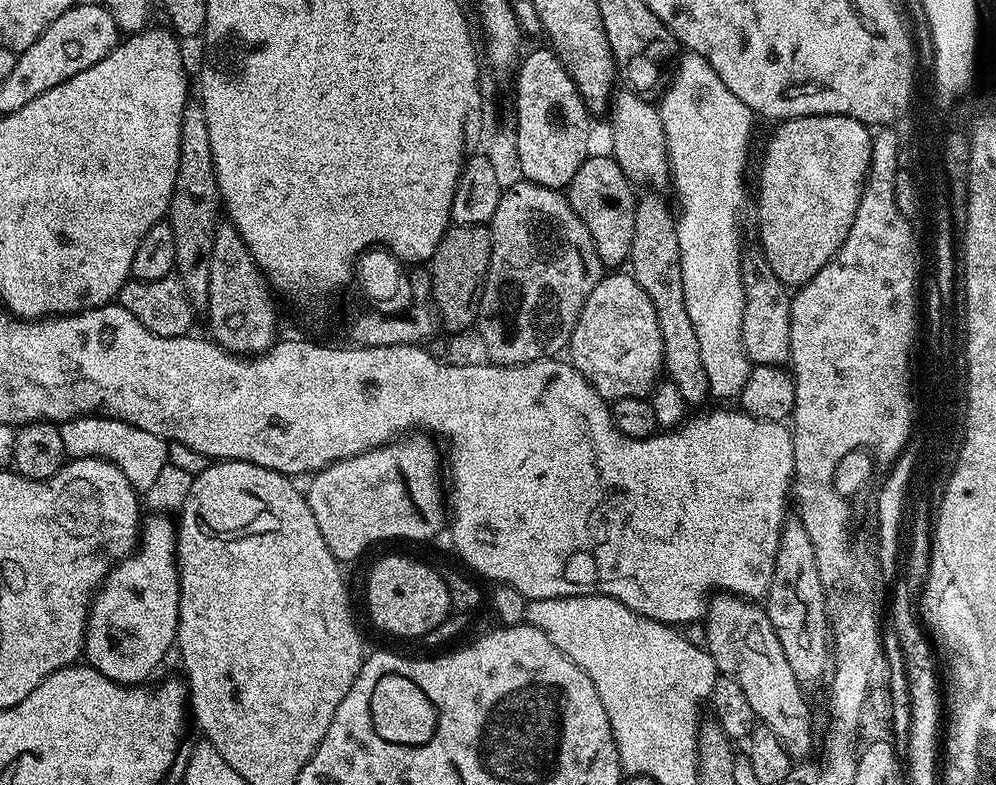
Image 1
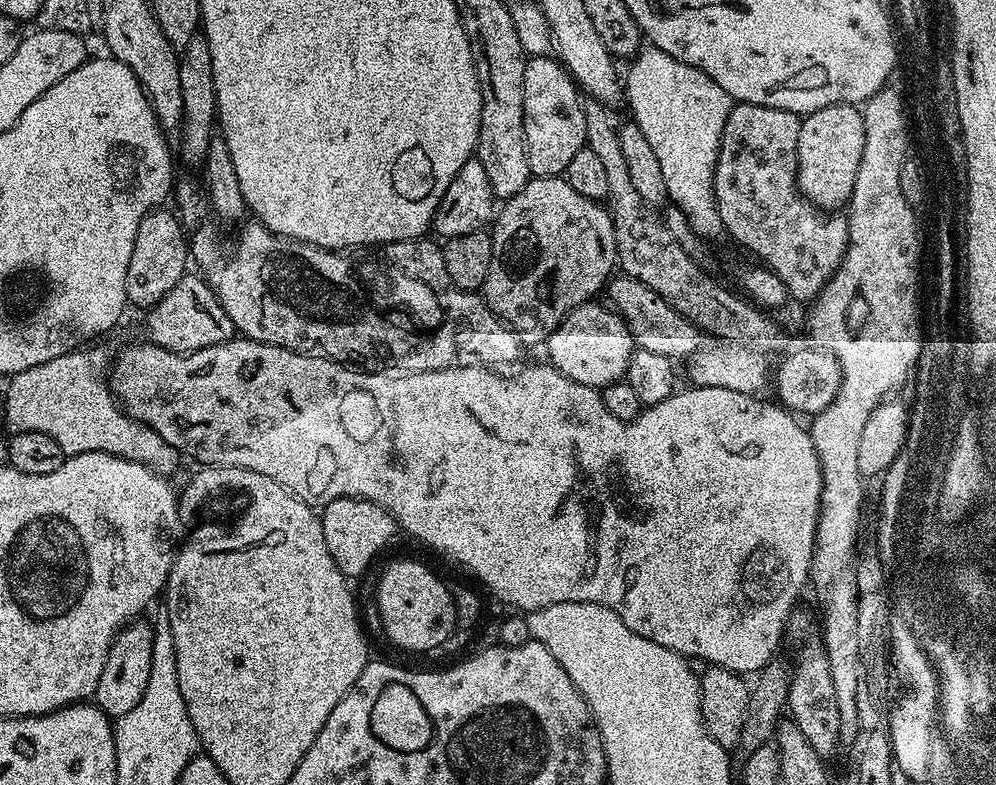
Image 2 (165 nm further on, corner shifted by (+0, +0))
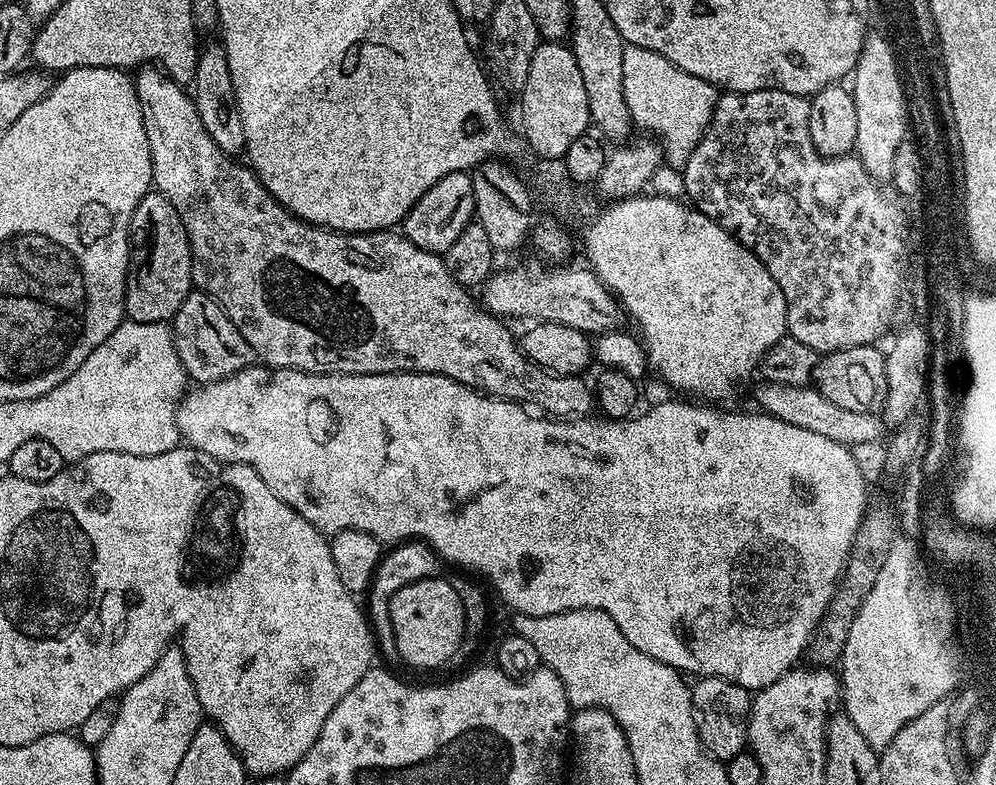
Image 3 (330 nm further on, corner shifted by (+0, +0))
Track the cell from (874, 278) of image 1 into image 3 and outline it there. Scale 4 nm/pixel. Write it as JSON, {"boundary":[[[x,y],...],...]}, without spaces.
{"boundary":[[[869,34],[864,38],[860,57],[851,73],[850,91],[858,110],[858,138],[854,149],[862,166],[878,182],[892,179],[894,150],[902,146],[910,132],[909,102],[906,99],[906,84],[901,69],[896,69],[898,56],[883,35]]]}

